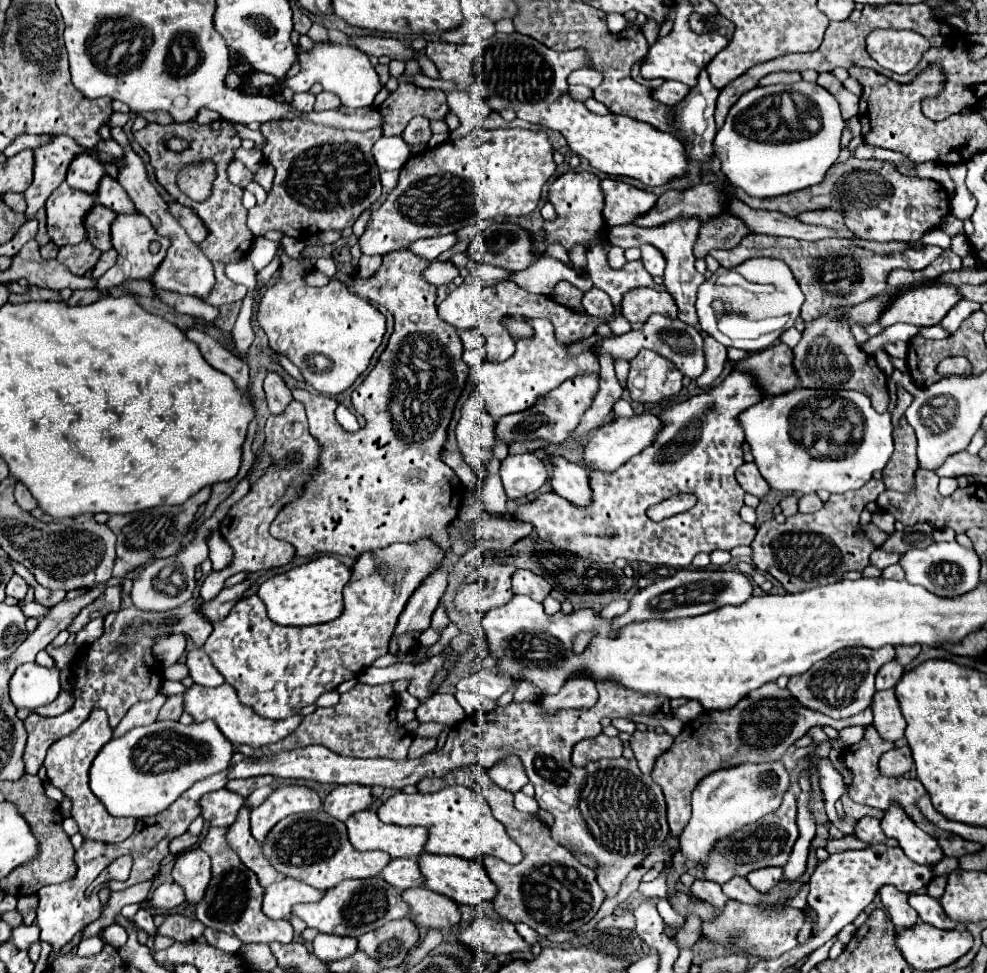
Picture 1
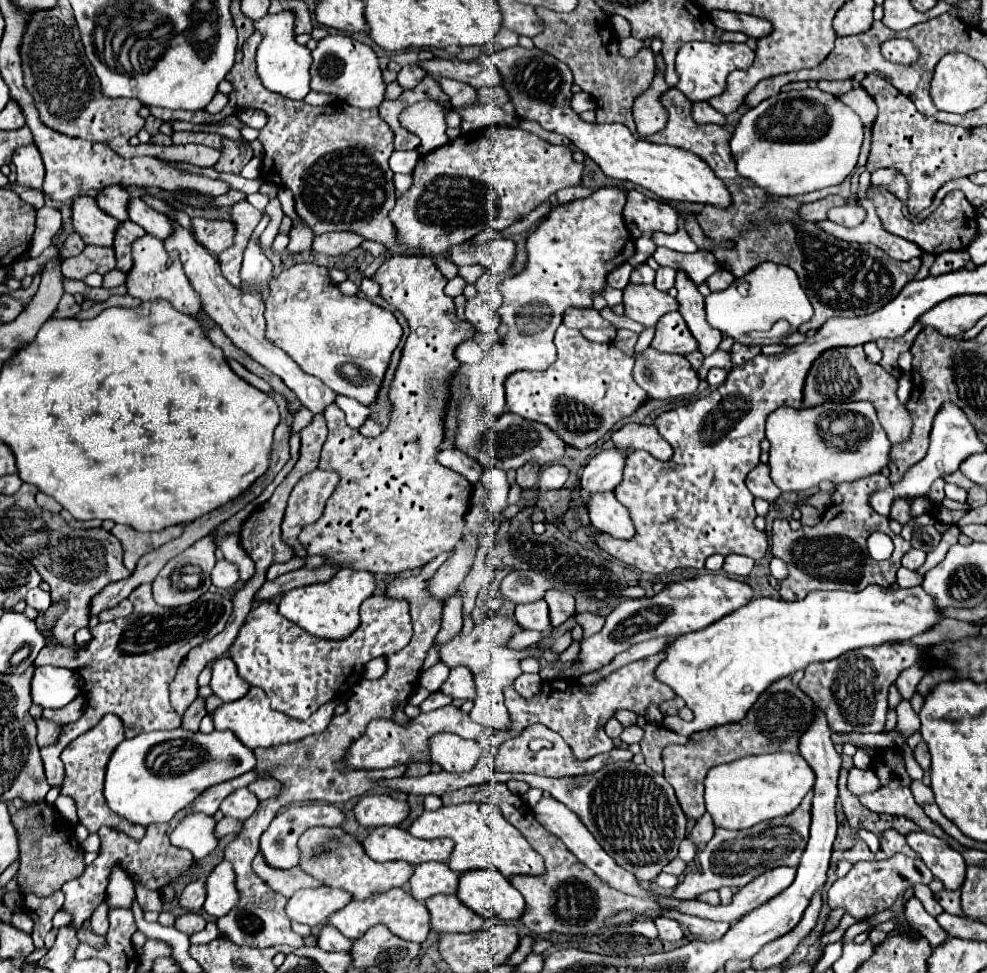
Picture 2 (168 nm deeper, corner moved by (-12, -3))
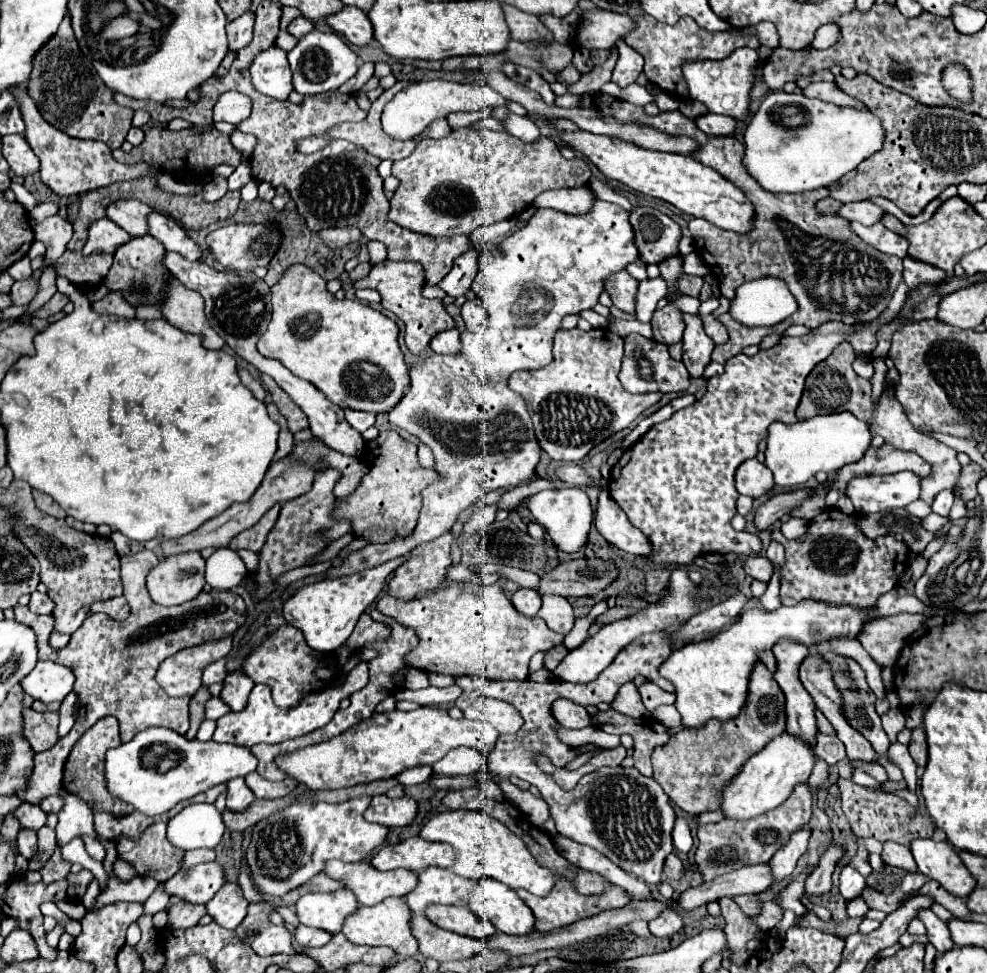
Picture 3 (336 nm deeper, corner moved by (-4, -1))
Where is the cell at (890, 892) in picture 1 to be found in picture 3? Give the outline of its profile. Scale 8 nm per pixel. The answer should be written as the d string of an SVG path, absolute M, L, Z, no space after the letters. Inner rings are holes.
M920 910L918 918L926 924L930 944L936 948L938 954L944 954L944 952L948 952L948 950L952 950L956 946L952 942L952 938L950 938L950 932L948 932L946 922L942 922L932 910Z

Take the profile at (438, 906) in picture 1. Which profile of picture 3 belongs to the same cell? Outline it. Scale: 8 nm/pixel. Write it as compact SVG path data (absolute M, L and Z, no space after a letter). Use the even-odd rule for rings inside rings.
M428 906L426 918L442 930L456 932L460 936L490 940L496 934L496 928L482 918L476 918L468 906Z

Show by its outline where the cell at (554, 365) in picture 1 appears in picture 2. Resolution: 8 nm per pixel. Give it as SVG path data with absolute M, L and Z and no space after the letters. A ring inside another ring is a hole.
M560 324L556 330L556 348L558 348L558 358L548 370L542 370L542 372L518 370L506 378L506 382L504 382L506 406L510 412L514 412L526 420L536 420L536 422L546 424L548 428L558 432L568 446L584 448L588 444L598 442L620 418L636 412L640 408L640 404L648 398L646 392L632 378L634 358L622 354L612 344L590 342L582 336L580 330L572 330L572 328L566 328L564 324Z

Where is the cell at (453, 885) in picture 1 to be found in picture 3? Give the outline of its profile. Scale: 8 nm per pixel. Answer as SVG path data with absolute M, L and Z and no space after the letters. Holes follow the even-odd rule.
M480 880L478 888L468 900L468 906L482 920L494 924L498 932L526 936L536 930L532 910L518 898L514 890L508 890L508 886L502 882Z

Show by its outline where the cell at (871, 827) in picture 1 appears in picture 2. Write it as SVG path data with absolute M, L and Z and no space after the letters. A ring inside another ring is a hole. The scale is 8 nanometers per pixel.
M892 828L882 832L882 836L880 836L880 850L882 850L888 858L894 856L896 852L902 852L902 854L906 854L906 856L910 856L910 858L918 858L916 852L912 852L912 848L908 848L904 836L902 836L900 832L892 830Z

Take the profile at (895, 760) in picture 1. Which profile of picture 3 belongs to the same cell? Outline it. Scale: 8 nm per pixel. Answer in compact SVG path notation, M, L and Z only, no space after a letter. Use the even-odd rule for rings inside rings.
M922 726L912 730L912 740L910 740L908 748L910 748L910 756L914 758L918 768L924 768L926 760L928 760L928 744L926 744L926 734L924 734Z

